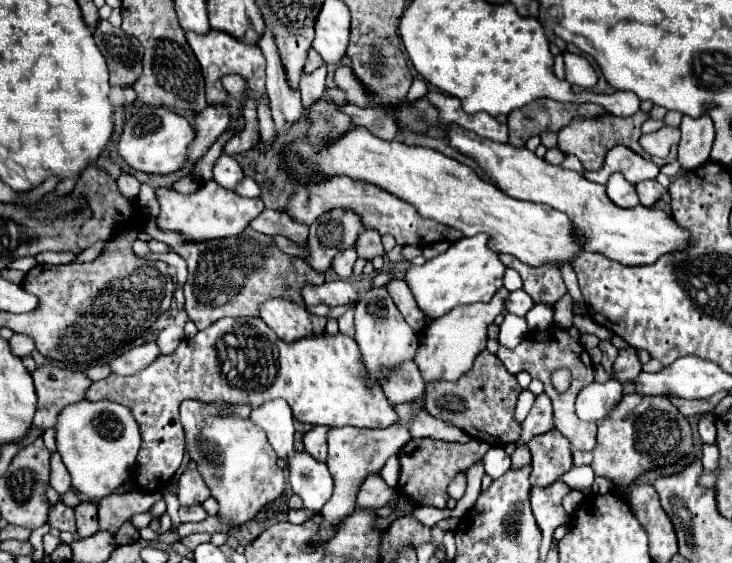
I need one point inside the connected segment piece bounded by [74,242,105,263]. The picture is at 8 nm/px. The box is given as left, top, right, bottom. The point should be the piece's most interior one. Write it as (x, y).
(92, 252)

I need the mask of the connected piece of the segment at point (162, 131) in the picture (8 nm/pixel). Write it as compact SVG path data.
M140 107L138 113L130 115L124 125L122 137L118 141L118 155L136 171L144 173L174 173L186 161L186 147L194 139L192 125L176 115L170 113L166 107Z

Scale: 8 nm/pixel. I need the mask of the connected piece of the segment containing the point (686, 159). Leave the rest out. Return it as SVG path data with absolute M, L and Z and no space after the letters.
M702 111L698 119L682 119L680 123L682 141L678 149L678 161L686 171L698 169L706 159L710 159L712 143L716 137L714 123L708 115L708 111Z

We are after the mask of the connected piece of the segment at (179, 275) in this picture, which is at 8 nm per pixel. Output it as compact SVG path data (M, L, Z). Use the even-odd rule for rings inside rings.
M170 251L167 254L157 254L150 252L146 255L141 256L141 258L155 261L160 260L168 263L168 265L176 269L176 278L178 285L180 285L180 287L184 287L188 271L186 271L186 261L184 261L184 259L182 259L178 253L175 253L174 251Z

